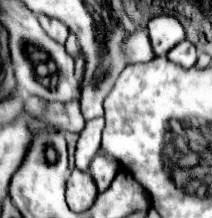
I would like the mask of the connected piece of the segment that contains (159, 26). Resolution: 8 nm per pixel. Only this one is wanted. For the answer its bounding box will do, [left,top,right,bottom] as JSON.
[148,16,186,56]

